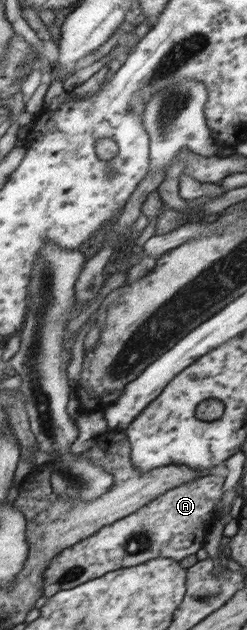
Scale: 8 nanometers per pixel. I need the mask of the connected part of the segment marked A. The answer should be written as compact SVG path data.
M204 475L196 480L188 481L187 484L175 486L171 490L165 490L145 506L135 510L116 522L102 526L96 533L91 534L76 545L66 547L62 553L50 560L44 572L44 589L42 596L52 597L54 593L61 590L68 590L82 584L83 582L101 577L104 573L113 570L136 566L155 558L171 558L175 561L182 560L188 554L194 554L198 548L190 546L198 540L202 542L202 536L212 520L212 506L222 494L222 476Z

